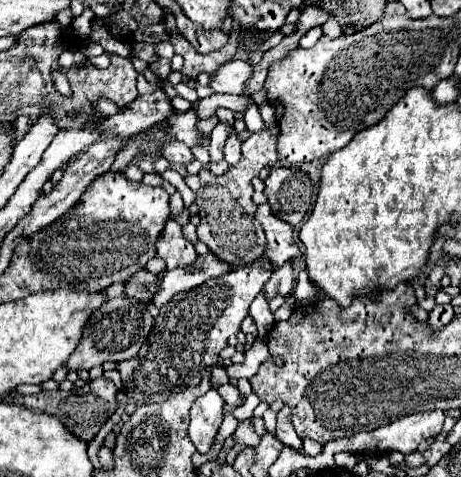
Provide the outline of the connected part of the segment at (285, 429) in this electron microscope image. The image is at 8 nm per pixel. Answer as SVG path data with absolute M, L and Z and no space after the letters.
M284 406L278 412L278 424L276 424L276 436L280 442L292 446L292 448L302 448L302 440L298 438L292 422L290 422L290 408Z

